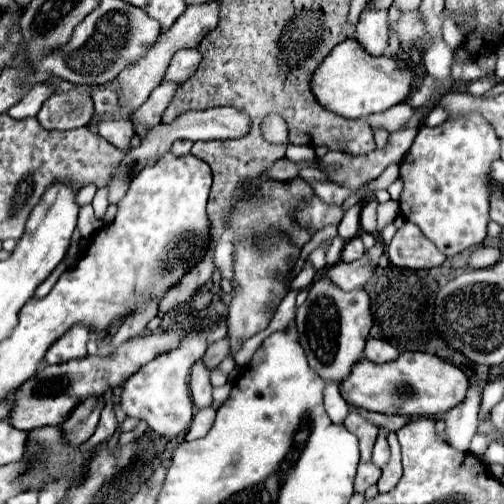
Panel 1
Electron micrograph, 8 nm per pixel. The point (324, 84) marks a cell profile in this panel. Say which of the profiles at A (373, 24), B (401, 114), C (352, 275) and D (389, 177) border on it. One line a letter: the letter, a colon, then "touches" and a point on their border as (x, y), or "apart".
A: touches (367, 50)
B: touches (386, 108)
C: apart
D: apart

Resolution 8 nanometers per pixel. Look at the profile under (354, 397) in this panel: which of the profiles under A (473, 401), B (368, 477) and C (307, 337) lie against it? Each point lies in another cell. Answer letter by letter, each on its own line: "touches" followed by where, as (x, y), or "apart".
A: touches (459, 403)
B: apart
C: touches (351, 370)

